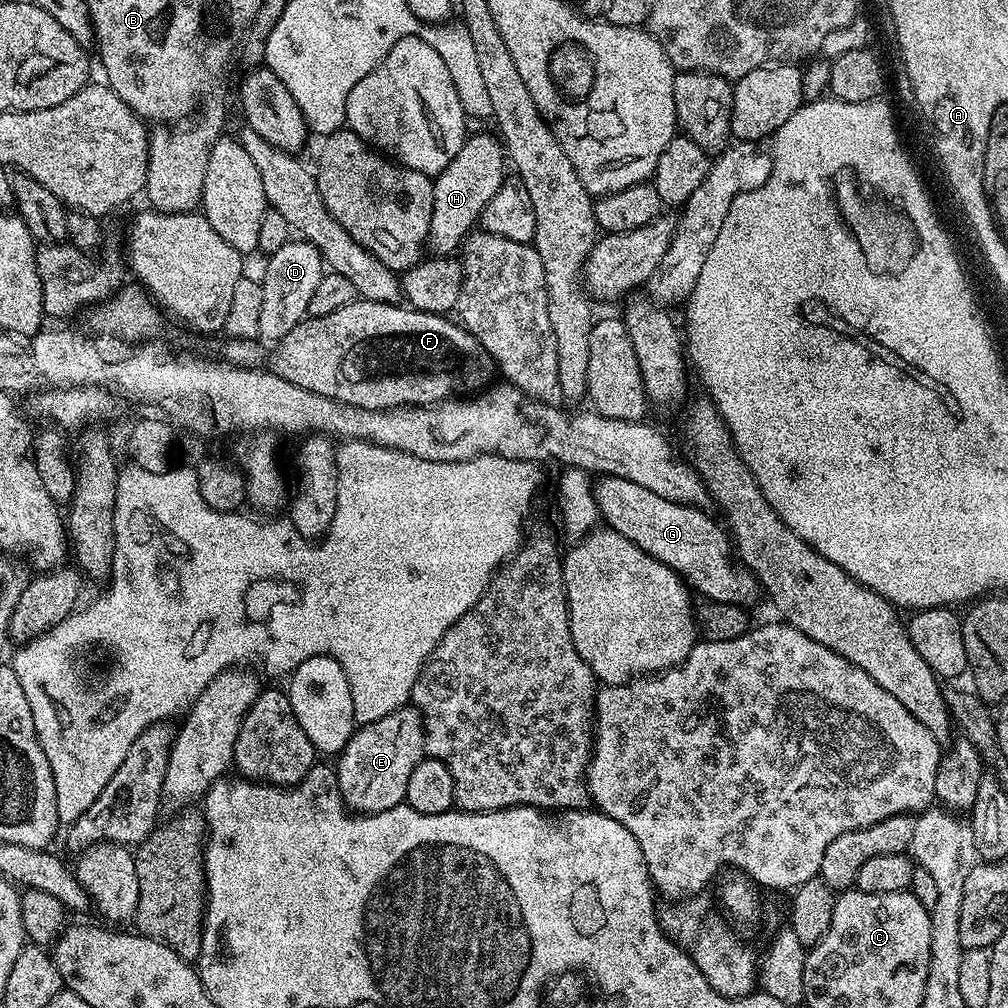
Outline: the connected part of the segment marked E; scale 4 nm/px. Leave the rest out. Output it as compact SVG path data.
M405 706L386 714L386 718L378 718L378 722L357 727L344 751L339 753L334 784L353 813L371 814L399 808L406 801L410 774L425 756L424 723L420 711L414 706Z

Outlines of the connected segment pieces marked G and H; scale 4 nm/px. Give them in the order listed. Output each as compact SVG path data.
M607 474L595 481L592 493L600 520L607 527L622 534L622 538L630 538L630 542L634 542L638 550L646 550L650 558L670 566L697 597L741 606L755 602L758 593L756 577L747 568L738 566L729 533L719 523L716 525L705 509L670 502L638 486L638 482Z
M476 132L472 136L471 133L465 139L462 150L454 154L450 166L446 166L446 170L442 170L433 179L434 210L427 247L435 255L455 253L477 227L482 210L486 210L486 202L490 202L490 198L494 198L494 194L498 194L504 184L504 162L506 166L505 146L495 135L492 137L488 132Z

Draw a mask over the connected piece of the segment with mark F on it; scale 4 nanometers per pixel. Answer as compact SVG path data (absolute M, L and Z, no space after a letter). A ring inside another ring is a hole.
M357 298L350 306L342 306L342 310L334 310L334 314L322 314L321 316L308 316L286 338L275 341L272 357L269 358L267 367L278 378L286 378L286 382L294 382L294 386L302 386L302 390L310 390L314 394L322 394L331 400L337 400L343 404L349 404L355 408L366 410L382 410L387 408L423 408L429 404L441 404L444 400L463 397L465 394L475 394L491 385L494 377L494 363L487 350L477 342L455 319L444 314L434 312L419 312L417 308L401 306L400 304L383 304Z

